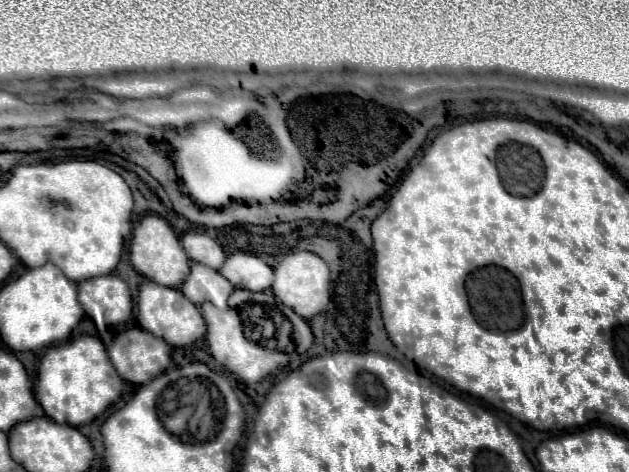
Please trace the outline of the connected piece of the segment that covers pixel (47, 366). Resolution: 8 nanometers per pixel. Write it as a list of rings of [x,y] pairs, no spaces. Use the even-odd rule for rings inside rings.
[[[83,335],[73,341],[48,348],[39,363],[35,397],[49,419],[73,427],[81,427],[99,417],[123,391],[123,379],[117,377],[109,363],[107,351],[97,337]]]

